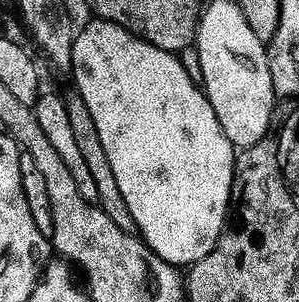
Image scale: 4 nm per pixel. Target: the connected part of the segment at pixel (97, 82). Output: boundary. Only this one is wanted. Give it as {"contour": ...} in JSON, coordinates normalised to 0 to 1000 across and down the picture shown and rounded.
{"contour":[[[314,60],[308,73],[244,123],[237,255],[254,311],[271,315],[318,401],[398,636],[485,815],[552,871],[642,877],[699,841],[759,748],[786,536],[779,474],[759,467],[662,265],[632,252],[582,172],[532,162],[355,63]]]}

